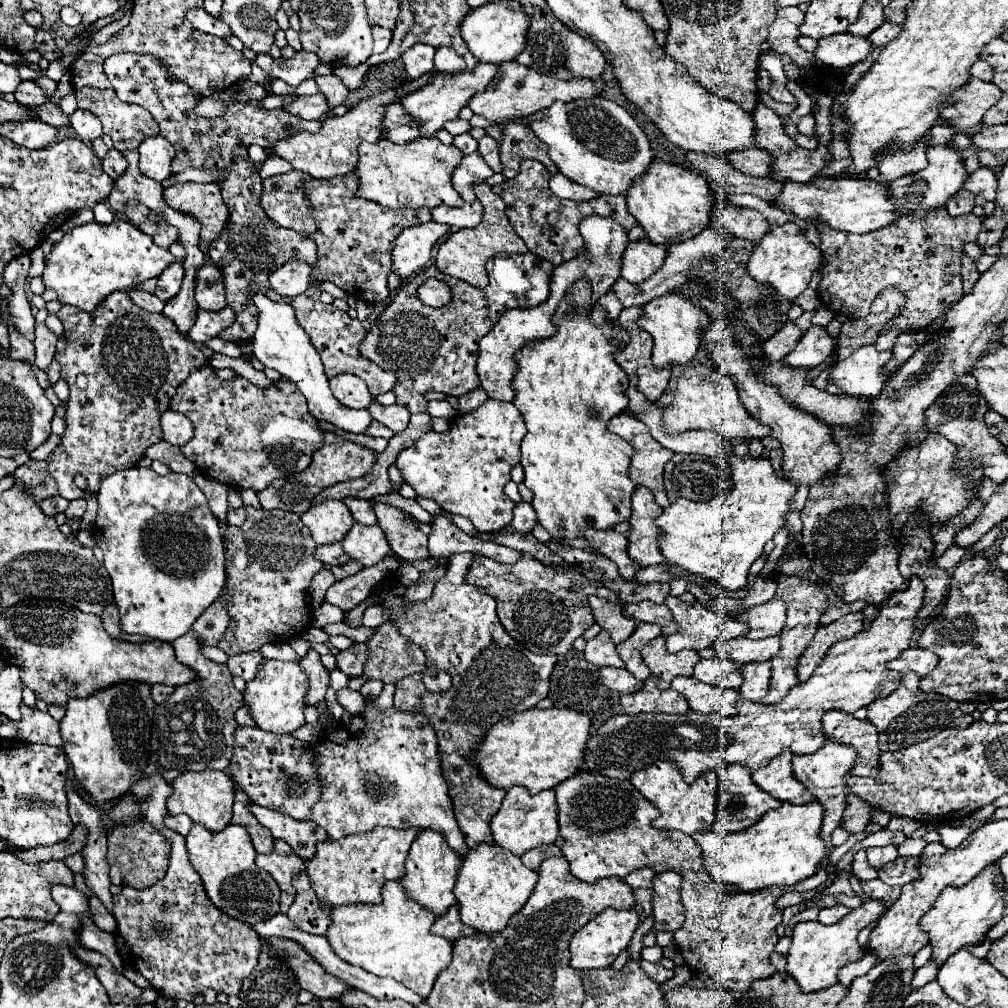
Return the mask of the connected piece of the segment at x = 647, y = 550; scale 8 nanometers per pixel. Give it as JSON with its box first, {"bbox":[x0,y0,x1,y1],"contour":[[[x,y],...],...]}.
{"bbox":[628,487,662,567],"contour":[[[638,487],[632,495],[632,517],[630,517],[630,535],[628,535],[628,555],[638,561],[642,567],[660,565],[660,537],[662,531],[656,527],[654,519],[662,513],[662,507],[656,505],[654,495],[646,487]]]}

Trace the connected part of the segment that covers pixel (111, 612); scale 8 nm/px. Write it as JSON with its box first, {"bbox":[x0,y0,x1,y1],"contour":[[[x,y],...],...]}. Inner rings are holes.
{"bbox":[102,605,122,639],"contour":[[[108,605],[108,607],[104,609],[102,621],[104,621],[104,629],[106,629],[112,637],[116,637],[116,639],[122,637],[122,629],[120,629],[120,613],[118,613],[118,607],[116,607],[116,605]]]}

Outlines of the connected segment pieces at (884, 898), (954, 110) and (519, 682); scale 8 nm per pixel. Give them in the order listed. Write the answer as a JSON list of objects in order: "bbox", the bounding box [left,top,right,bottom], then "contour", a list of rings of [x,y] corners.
[{"bbox":[862,879,902,907],"contour":[[[874,879],[874,881],[862,881],[862,891],[870,899],[878,899],[878,901],[882,901],[882,903],[886,903],[890,907],[898,899],[898,895],[900,895],[902,889],[900,887],[890,887],[884,881]]]},{"bbox":[940,79,1002,133],"contour":[[[970,79],[964,89],[952,93],[954,105],[948,105],[940,111],[940,117],[946,119],[960,133],[974,129],[982,123],[984,113],[996,105],[1002,97],[1002,91],[994,83],[986,83],[982,79]]]},{"bbox":[384,555,556,849],"contour":[[[452,555],[448,573],[436,583],[430,599],[404,603],[402,597],[396,597],[384,603],[390,611],[390,623],[424,651],[426,667],[442,669],[452,677],[452,687],[446,693],[428,691],[418,675],[402,679],[396,683],[394,707],[408,713],[422,713],[434,727],[442,775],[448,783],[456,821],[470,849],[484,841],[492,843],[490,819],[496,815],[506,795],[504,789],[496,789],[484,779],[470,751],[484,741],[486,731],[490,731],[496,721],[534,709],[548,695],[550,675],[556,665],[554,655],[530,653],[516,643],[516,639],[504,631],[496,615],[496,599],[492,599],[488,591],[468,585],[466,575],[474,557],[478,555]]]}]

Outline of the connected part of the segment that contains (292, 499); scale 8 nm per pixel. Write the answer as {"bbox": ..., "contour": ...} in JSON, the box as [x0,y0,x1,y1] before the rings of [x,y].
{"bbox":[258,431,378,513],"contour":[[[326,431],[324,439],[326,439],[324,447],[314,451],[312,465],[306,471],[302,471],[294,477],[276,479],[276,483],[268,485],[268,489],[258,493],[258,499],[266,511],[282,509],[282,511],[292,511],[292,513],[304,513],[304,511],[308,511],[312,497],[316,497],[326,487],[332,487],[332,485],[344,483],[344,481],[352,481],[352,479],[360,479],[372,471],[372,465],[376,463],[376,457],[378,457],[376,451],[372,451],[360,443],[348,441],[332,431]]]}

